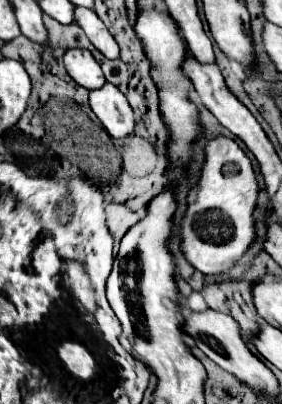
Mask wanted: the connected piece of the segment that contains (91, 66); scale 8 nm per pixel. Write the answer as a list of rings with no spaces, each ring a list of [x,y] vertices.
[[[69,49],[69,51],[65,51],[63,61],[65,61],[65,69],[67,69],[69,77],[77,85],[81,85],[89,91],[103,87],[105,75],[87,49]]]

